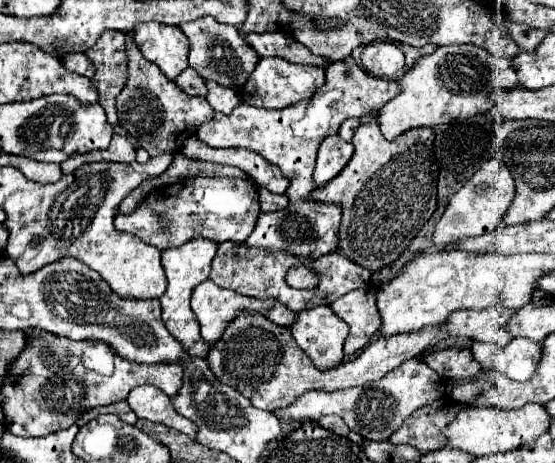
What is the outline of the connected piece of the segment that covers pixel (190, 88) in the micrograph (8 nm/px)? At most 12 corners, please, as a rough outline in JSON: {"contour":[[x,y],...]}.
{"contour":[[187,67],[175,83],[189,95],[205,97],[205,79]]}

